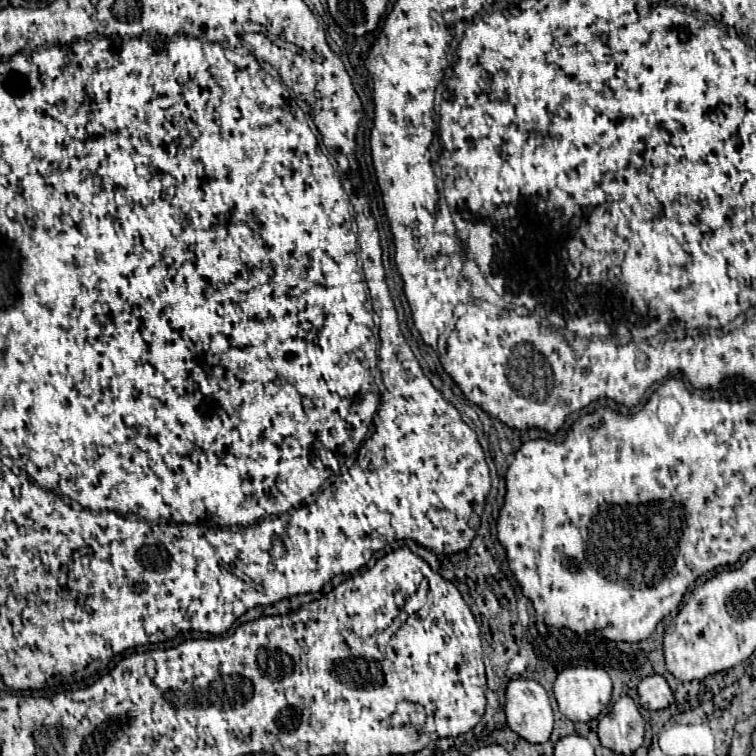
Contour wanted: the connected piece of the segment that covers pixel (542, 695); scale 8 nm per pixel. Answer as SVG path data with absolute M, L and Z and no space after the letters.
M513 679L505 691L507 725L529 743L545 743L553 731L547 691L533 679Z

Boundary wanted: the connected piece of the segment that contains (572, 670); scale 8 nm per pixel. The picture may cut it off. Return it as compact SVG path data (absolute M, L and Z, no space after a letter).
M567 667L557 675L553 693L567 719L591 721L609 705L611 679L599 667Z

